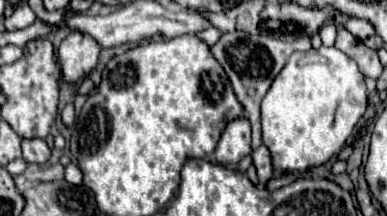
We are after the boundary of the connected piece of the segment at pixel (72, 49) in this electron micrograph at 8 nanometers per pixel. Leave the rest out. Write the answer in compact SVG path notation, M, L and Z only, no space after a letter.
M78 30L70 32L58 48L62 78L68 82L76 82L86 76L96 66L100 50L102 46L98 46L98 42L90 38L90 34L82 34Z

